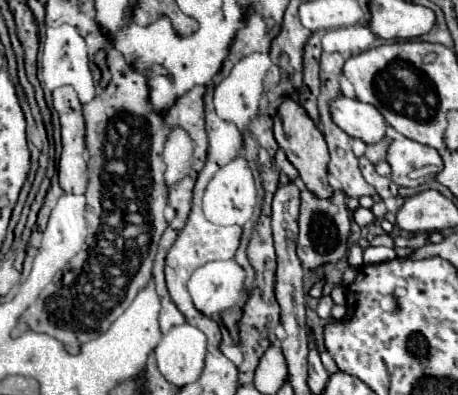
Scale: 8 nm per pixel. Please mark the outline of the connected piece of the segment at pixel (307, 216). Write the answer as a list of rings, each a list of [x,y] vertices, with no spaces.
[[[306,188],[302,190],[302,206],[300,206],[300,236],[296,254],[302,262],[304,270],[316,270],[324,264],[336,264],[344,258],[348,236],[350,236],[350,212],[346,208],[346,196],[342,190],[334,192],[330,200],[320,200]]]

